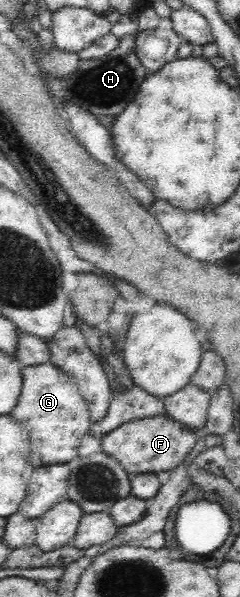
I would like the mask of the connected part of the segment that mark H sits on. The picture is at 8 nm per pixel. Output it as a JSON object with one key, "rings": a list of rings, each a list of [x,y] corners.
{"rings":[[[131,33],[118,38],[118,45],[101,58],[80,61],[79,70],[65,78],[67,85],[65,101],[73,102],[83,109],[87,109],[96,117],[117,116],[134,100],[139,92],[141,83],[147,78],[149,72],[139,62],[135,53],[135,40],[137,34]]]}

